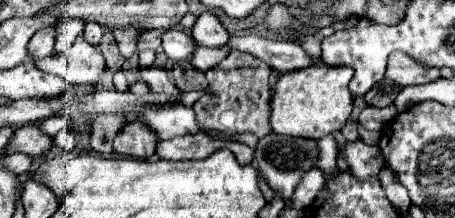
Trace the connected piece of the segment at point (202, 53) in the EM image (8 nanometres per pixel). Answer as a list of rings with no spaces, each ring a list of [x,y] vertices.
[[[229,46],[223,48],[197,48],[197,52],[193,54],[193,66],[199,68],[201,72],[215,68],[223,58],[227,58],[231,52]]]

